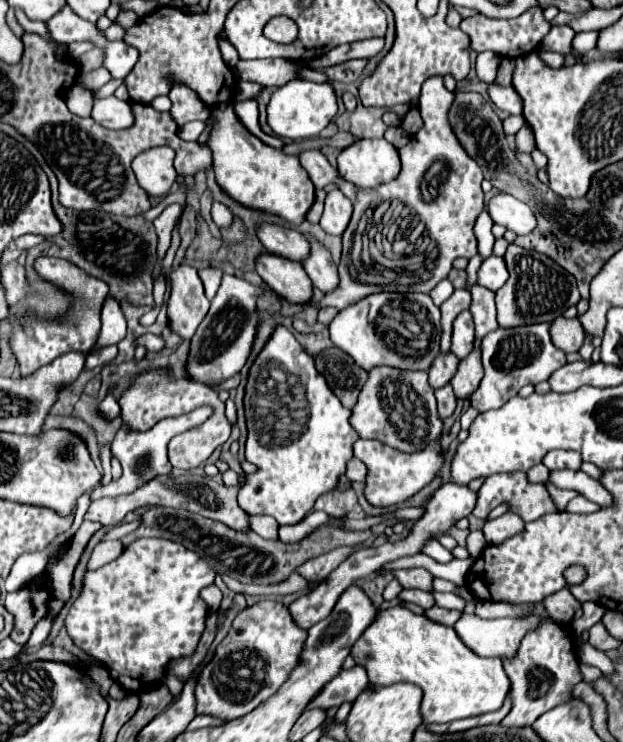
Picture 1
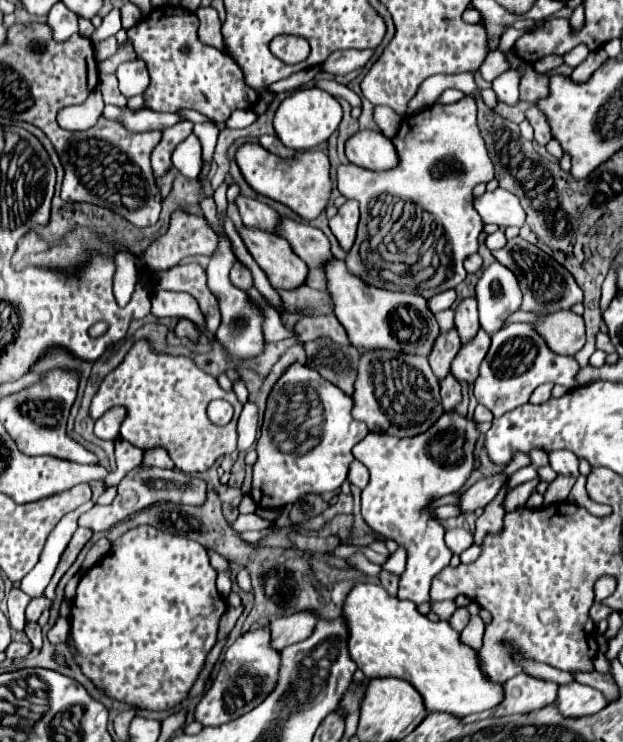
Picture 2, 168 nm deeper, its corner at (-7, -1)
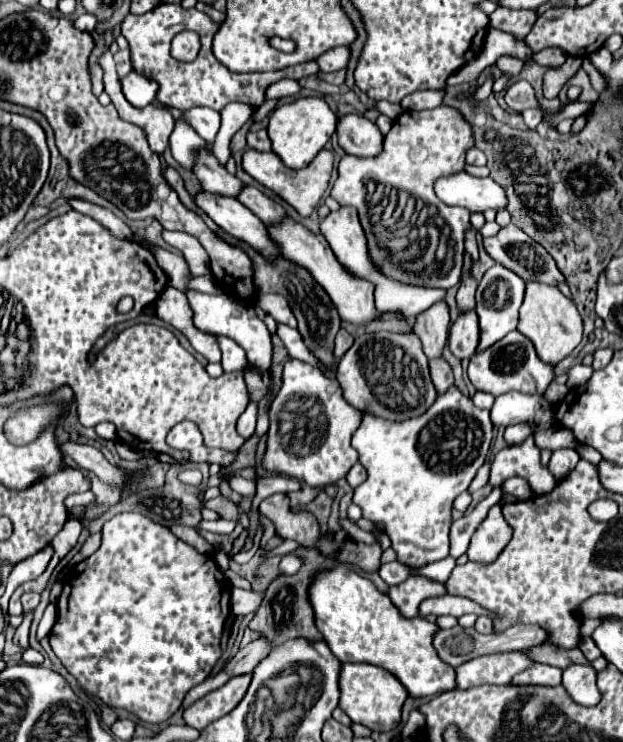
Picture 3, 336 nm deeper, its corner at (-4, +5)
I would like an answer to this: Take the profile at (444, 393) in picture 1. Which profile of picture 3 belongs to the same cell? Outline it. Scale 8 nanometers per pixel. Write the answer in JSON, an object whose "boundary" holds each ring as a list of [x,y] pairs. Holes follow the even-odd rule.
{"boundary":[[[444,359],[430,361],[430,375],[432,375],[432,381],[434,381],[438,393],[446,393],[454,385],[452,369]]]}

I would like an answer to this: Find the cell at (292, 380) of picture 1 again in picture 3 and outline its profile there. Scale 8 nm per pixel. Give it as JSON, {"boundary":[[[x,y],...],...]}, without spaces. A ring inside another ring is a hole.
{"boundary":[[[290,359],[284,365],[282,387],[268,415],[270,429],[262,455],[262,469],[284,473],[310,487],[324,487],[346,477],[350,467],[358,461],[358,453],[350,445],[350,439],[362,423],[362,413],[344,401],[340,383],[328,379],[314,365],[298,359]]]}

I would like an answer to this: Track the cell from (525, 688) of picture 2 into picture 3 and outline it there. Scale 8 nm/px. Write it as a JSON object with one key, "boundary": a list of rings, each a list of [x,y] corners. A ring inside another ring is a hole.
{"boundary":[[[536,663],[534,667],[526,669],[524,673],[518,673],[510,683],[512,685],[548,685],[548,687],[556,687],[556,685],[560,685],[560,679],[562,679],[562,669],[552,667],[552,665]]]}

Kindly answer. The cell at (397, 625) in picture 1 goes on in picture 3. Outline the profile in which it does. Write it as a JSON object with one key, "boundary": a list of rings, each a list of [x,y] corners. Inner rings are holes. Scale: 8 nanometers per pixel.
{"boundary":[[[334,567],[316,575],[310,593],[318,629],[342,663],[370,663],[382,667],[400,679],[410,697],[440,695],[456,689],[456,669],[442,661],[432,645],[440,627],[424,617],[404,617],[390,597],[380,593],[370,579],[346,567]]]}

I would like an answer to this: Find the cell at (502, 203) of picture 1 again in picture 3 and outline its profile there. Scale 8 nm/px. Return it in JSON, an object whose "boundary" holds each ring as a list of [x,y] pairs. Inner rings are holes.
{"boundary":[[[456,173],[442,177],[434,185],[436,195],[446,205],[458,205],[472,213],[484,213],[486,209],[502,211],[508,207],[506,191],[490,177],[472,177],[470,173]]]}

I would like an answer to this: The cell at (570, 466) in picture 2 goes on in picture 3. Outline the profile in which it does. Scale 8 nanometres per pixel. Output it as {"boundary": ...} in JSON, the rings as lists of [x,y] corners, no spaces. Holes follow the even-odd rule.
{"boundary":[[[558,449],[558,451],[552,453],[548,469],[556,479],[562,479],[576,467],[578,461],[580,461],[580,457],[574,449]]]}

